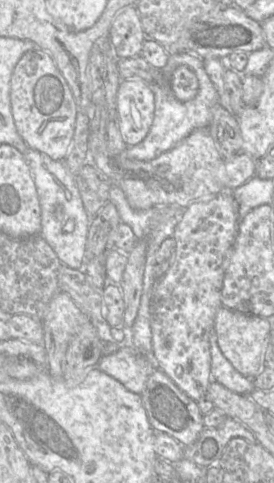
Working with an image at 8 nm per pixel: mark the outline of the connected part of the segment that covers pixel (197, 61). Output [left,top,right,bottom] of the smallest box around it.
[125,52,220,161]

